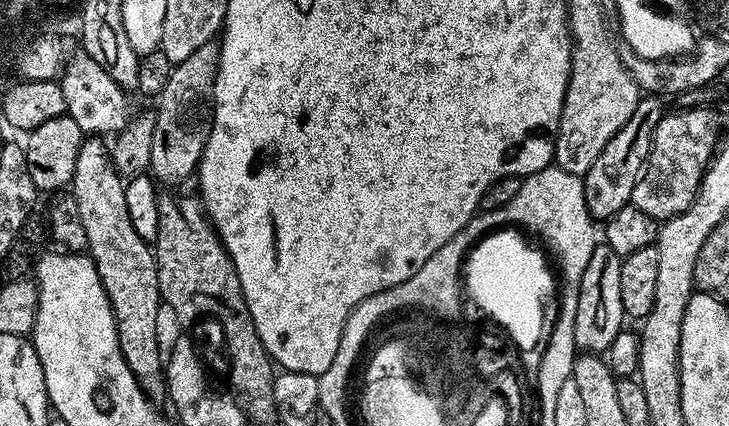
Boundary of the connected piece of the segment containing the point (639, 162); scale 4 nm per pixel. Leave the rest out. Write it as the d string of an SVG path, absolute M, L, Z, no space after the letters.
M648 94L640 99L632 117L606 142L606 150L598 154L594 166L584 175L584 193L586 194L586 206L593 221L606 222L618 210L622 210L632 202L634 186L640 180L640 174L644 171L644 164L650 154L652 145L652 131L658 126L658 122L665 116L665 108L661 97L656 94Z

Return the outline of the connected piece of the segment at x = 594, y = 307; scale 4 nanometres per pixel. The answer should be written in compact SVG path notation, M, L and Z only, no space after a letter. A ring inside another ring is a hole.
M603 242L597 243L594 254L590 256L582 280L576 286L576 330L575 344L579 351L585 353L601 353L615 340L615 336L622 331L626 317L622 306L621 286L621 257L610 250L610 246Z

